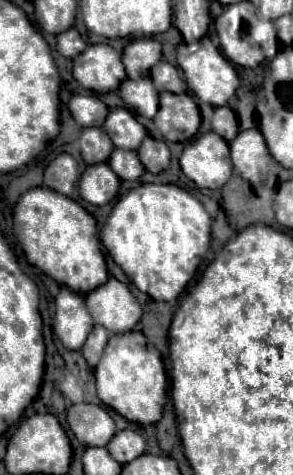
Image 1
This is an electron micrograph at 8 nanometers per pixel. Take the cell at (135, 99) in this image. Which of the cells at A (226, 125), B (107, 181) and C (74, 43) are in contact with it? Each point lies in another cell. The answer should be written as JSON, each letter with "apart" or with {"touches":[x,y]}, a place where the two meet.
{"A":"apart","B":"apart","C":"apart"}

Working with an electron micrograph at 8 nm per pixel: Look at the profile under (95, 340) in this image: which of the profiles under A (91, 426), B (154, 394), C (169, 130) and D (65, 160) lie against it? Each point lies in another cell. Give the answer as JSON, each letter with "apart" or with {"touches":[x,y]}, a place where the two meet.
{"A":"apart","B":{"touches":[103,351]},"C":"apart","D":"apart"}

